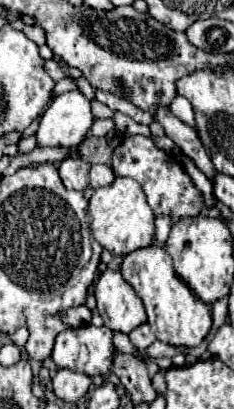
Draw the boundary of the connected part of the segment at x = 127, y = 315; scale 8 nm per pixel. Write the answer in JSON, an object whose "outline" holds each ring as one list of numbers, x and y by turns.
{"outline":[[106,269,96,283,94,295,98,301,98,313,108,329,128,335,132,329,146,323,144,303,124,281,120,271]]}

